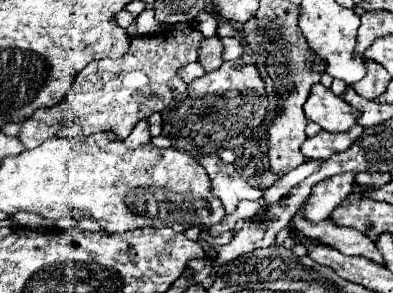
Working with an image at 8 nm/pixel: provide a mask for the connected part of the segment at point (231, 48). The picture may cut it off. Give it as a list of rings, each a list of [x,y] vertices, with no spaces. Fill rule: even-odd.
[[[232,37],[232,39],[220,39],[220,41],[222,41],[222,45],[224,45],[222,61],[232,61],[232,59],[238,59],[238,57],[244,53],[244,43],[242,43],[242,39]]]

